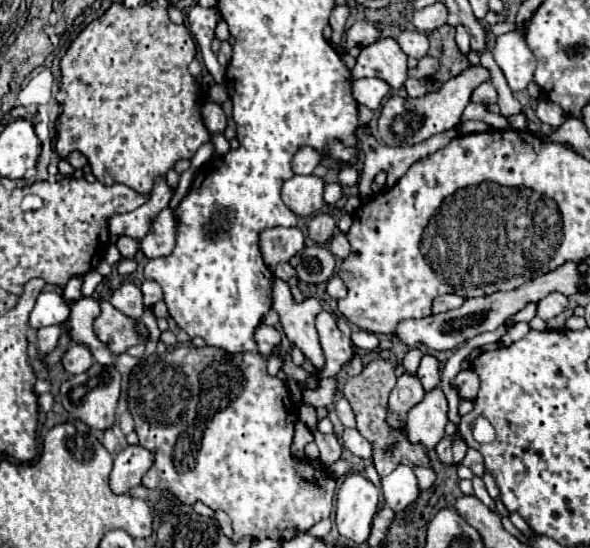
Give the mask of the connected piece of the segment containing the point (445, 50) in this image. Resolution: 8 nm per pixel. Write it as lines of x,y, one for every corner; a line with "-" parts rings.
442,25
440,29
434,29
428,33
430,51
428,55
440,61
438,71
432,75
436,81
448,81
456,77
460,71
464,71
470,63
468,57
464,57
454,41
454,27

